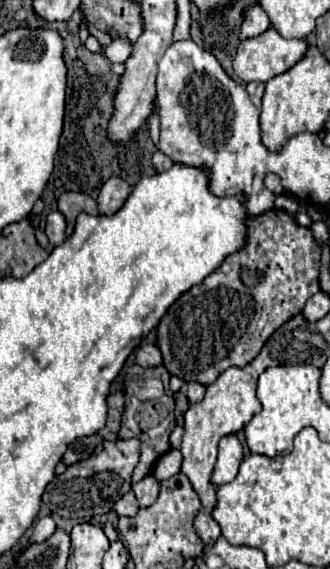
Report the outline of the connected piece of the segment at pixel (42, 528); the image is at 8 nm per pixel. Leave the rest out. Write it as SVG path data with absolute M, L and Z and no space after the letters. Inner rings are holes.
M45 516L41 518L35 528L33 528L33 534L29 536L29 544L39 544L39 542L45 542L47 538L51 538L55 534L57 526L55 526L55 520L51 516Z

